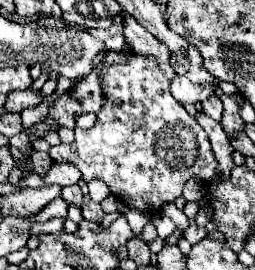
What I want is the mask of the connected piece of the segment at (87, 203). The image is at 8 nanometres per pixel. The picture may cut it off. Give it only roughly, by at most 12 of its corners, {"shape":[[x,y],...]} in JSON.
{"shape":[[84,180],[78,185],[84,195],[82,214],[88,221],[100,224],[104,211],[90,200],[89,190]]}

